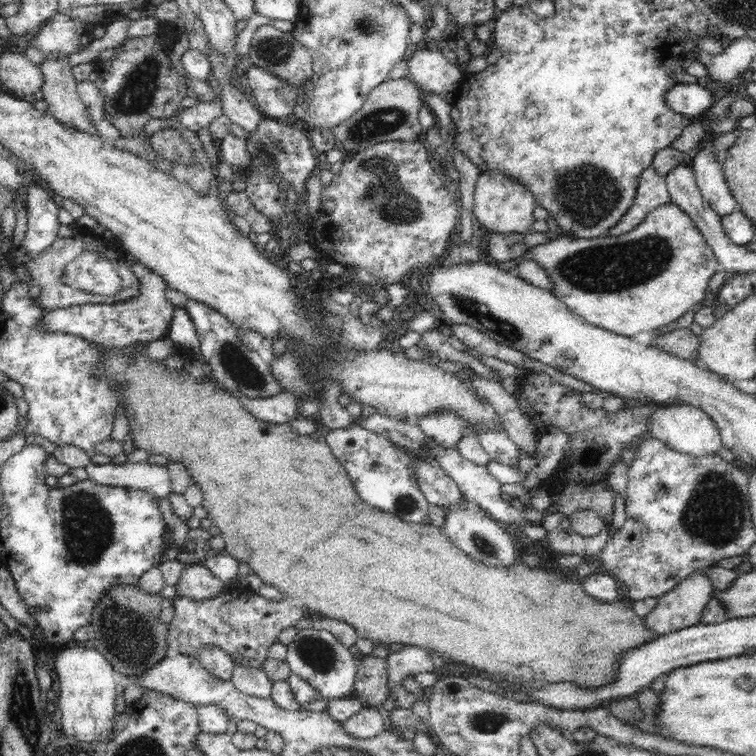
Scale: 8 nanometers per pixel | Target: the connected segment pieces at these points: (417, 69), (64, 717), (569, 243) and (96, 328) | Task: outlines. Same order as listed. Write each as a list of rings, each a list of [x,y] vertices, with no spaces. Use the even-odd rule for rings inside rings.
[[[414,49],[414,53],[407,60],[407,66],[405,80],[414,82],[422,91],[446,94],[458,91],[462,83],[462,73],[458,65],[452,65],[436,49]]]
[[[66,648],[60,650],[54,664],[60,680],[60,698],[56,702],[57,717],[62,720],[62,730],[66,736],[92,742],[98,736],[106,736],[115,725],[116,672],[110,661],[97,648]]]
[[[674,201],[656,208],[634,230],[621,236],[602,236],[586,240],[571,236],[558,236],[546,244],[534,246],[522,256],[508,262],[489,260],[501,270],[512,271],[522,260],[535,260],[551,282],[551,292],[570,311],[588,324],[633,338],[640,332],[650,332],[669,325],[684,316],[706,296],[706,286],[716,274],[716,258],[702,232],[696,228],[690,216]]]
[[[139,261],[130,268],[139,282],[139,293],[135,297],[118,304],[86,303],[48,310],[36,328],[39,328],[39,332],[64,332],[82,337],[94,341],[102,350],[123,349],[134,345],[134,342],[149,343],[167,337],[175,312],[175,305],[166,298],[167,282]]]

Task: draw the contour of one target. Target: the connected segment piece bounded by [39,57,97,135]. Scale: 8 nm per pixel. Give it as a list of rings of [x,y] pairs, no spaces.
[[[50,57],[39,67],[44,79],[40,90],[48,103],[47,112],[65,127],[97,135],[88,107],[78,94],[78,80],[72,75],[72,64],[67,59]]]

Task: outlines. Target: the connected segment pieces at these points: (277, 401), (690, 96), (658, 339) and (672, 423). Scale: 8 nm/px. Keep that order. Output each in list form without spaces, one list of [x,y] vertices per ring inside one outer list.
[[[280,393],[265,399],[241,395],[239,399],[254,417],[264,422],[282,424],[300,417],[302,402],[293,394]]]
[[[680,83],[670,87],[665,94],[665,103],[678,114],[696,118],[708,110],[715,96],[698,83]]]
[[[680,328],[656,336],[651,342],[664,352],[673,354],[682,360],[696,361],[701,337],[694,335],[690,328]]]
[[[692,404],[653,405],[654,412],[650,414],[650,434],[661,440],[676,452],[682,452],[692,457],[718,455],[721,436],[714,421],[701,409]]]

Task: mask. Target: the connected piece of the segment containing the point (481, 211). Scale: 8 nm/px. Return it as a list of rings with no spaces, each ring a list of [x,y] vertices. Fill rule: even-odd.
[[[487,169],[480,173],[474,196],[474,217],[481,226],[486,228],[489,234],[522,234],[531,232],[531,226],[535,222],[533,216],[535,197],[530,189],[514,180],[506,177],[501,169]]]

